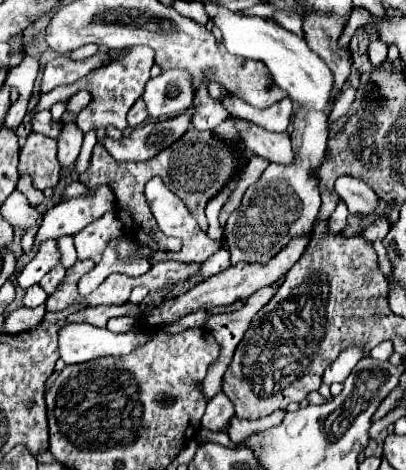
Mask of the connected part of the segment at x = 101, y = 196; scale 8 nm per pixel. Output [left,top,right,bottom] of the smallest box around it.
[17,185,115,271]

